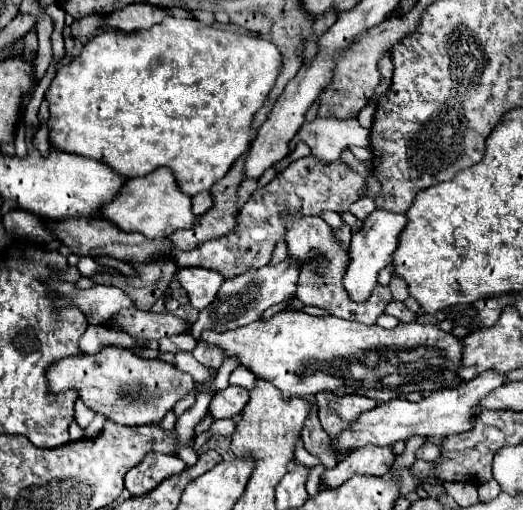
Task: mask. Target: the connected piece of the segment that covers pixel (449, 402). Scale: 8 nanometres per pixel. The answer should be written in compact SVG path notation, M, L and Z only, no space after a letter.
M482 373L478 379L464 381L456 389L438 389L430 397L412 403L406 399L392 399L388 403L378 403L376 409L370 409L346 429L346 433L340 433L336 439L332 439L330 449L334 451L336 457L344 457L346 453L360 449L364 445L378 445L378 447L390 447L398 441L408 441L414 435L422 437L446 437L454 433L464 433L472 429L472 409L480 403L482 397L486 397L492 389L500 387L506 383L506 377L502 373Z

